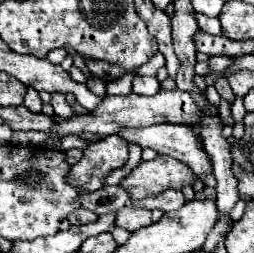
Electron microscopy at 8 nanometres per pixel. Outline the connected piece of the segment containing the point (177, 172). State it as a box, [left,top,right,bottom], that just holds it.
[121,156,201,198]

